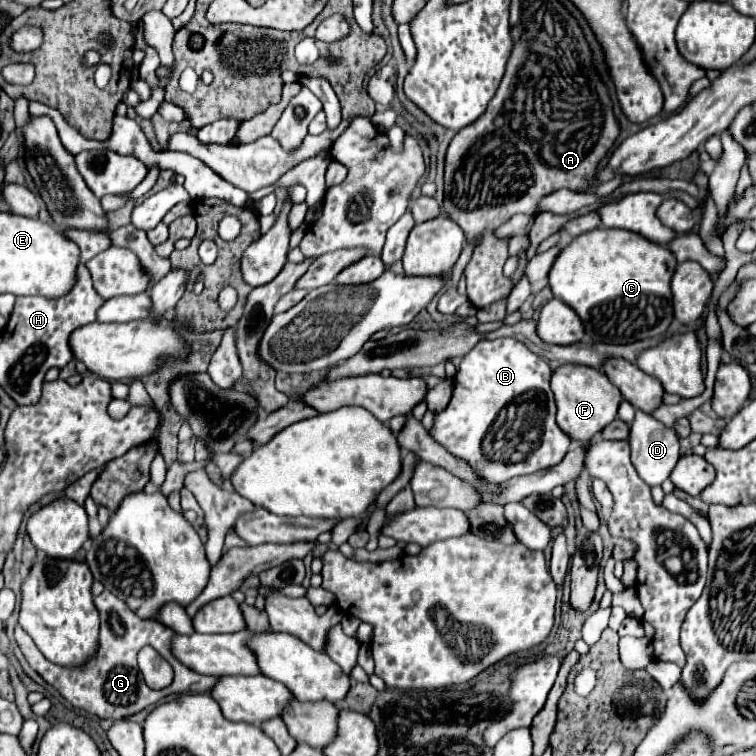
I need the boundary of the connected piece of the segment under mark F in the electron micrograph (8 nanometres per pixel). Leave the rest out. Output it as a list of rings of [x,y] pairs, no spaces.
[[[564,364],[554,370],[550,384],[558,406],[556,422],[564,430],[564,434],[568,434],[574,442],[580,442],[580,444],[590,442],[618,416],[622,394],[600,370],[580,366],[580,364]]]

